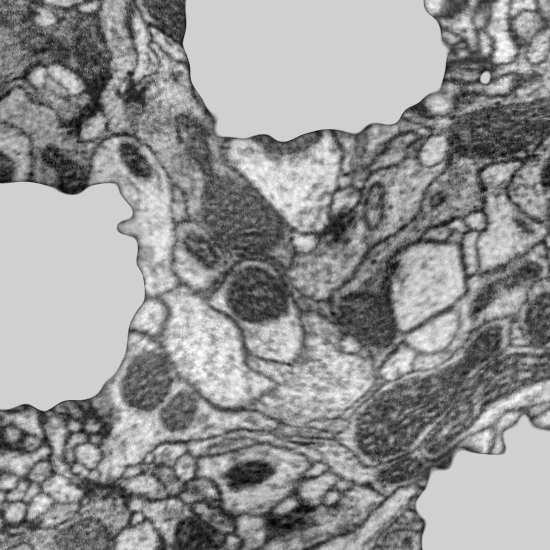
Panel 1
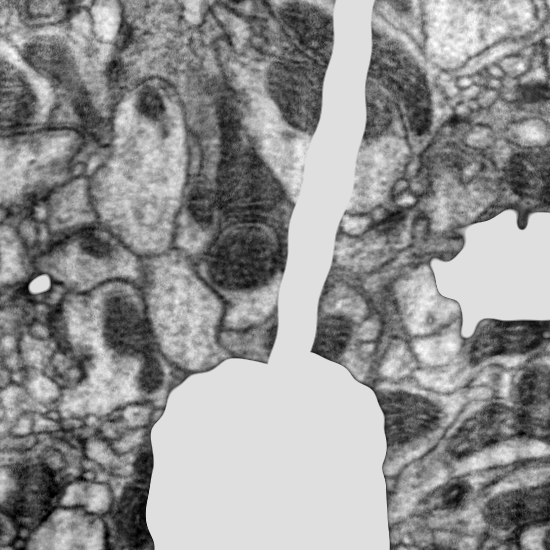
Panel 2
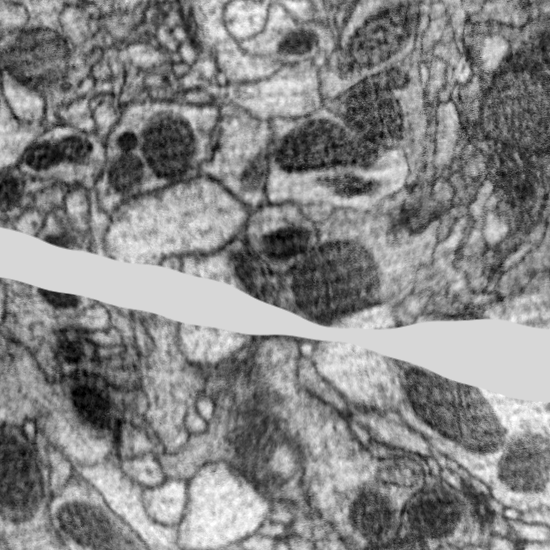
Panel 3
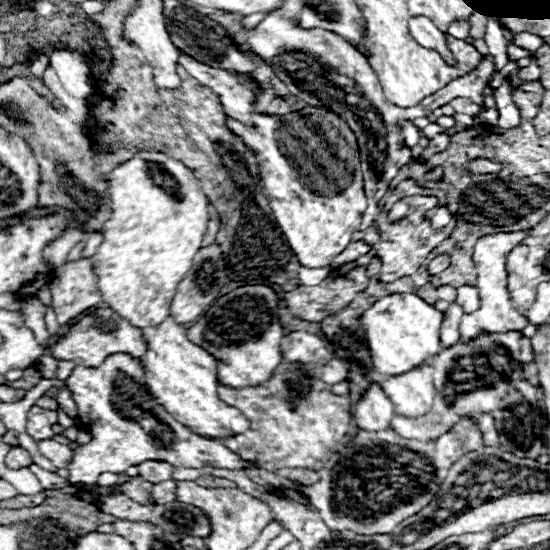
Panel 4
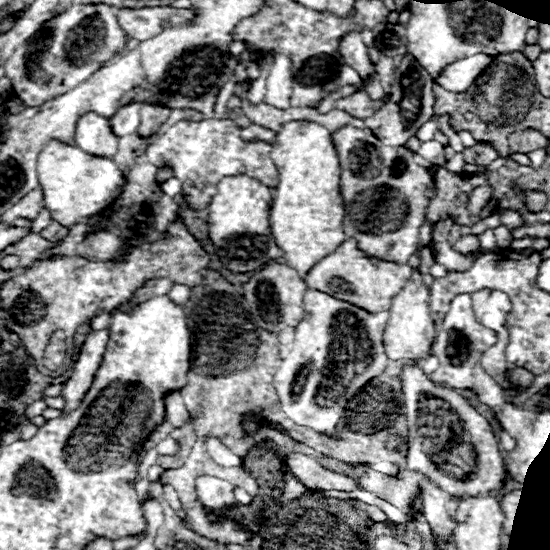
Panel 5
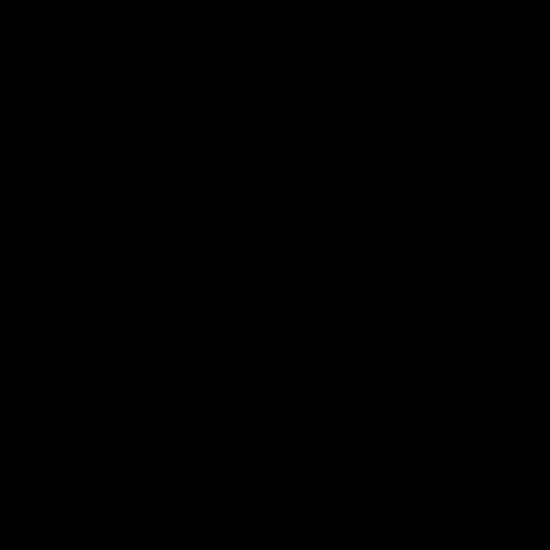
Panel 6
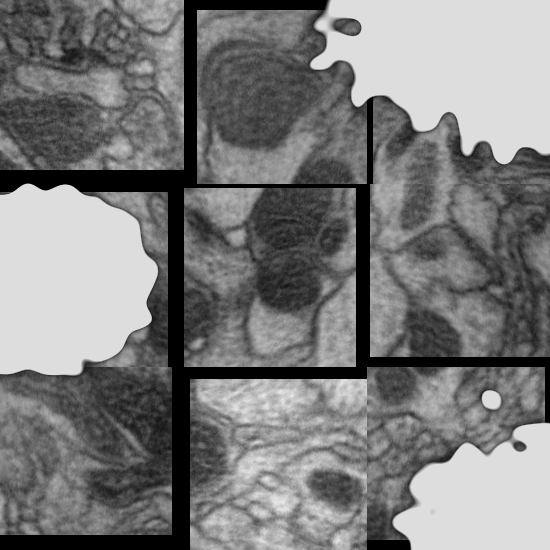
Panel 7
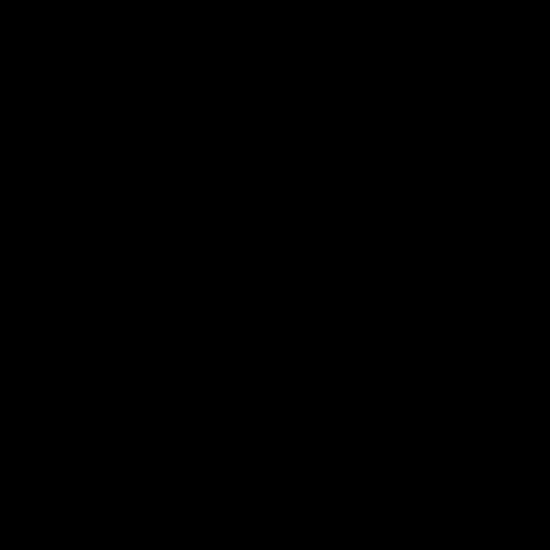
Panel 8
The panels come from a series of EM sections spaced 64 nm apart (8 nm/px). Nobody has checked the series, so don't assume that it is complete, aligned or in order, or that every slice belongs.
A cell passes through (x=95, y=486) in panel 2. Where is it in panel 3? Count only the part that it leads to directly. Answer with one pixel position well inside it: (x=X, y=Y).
(x=27, y=105)

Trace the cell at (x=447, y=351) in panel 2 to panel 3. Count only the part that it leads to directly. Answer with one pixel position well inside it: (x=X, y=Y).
(x=165, y=504)

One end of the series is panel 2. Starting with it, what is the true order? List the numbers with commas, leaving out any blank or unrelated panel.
2, 4, 1, 7, 5, 3

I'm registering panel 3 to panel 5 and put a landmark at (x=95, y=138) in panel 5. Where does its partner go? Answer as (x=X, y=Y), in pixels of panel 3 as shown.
(x=173, y=502)

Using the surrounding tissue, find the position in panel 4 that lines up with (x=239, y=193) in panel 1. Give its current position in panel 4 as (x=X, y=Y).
(x=269, y=228)

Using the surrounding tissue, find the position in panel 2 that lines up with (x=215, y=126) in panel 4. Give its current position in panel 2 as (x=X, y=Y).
(x=216, y=65)

